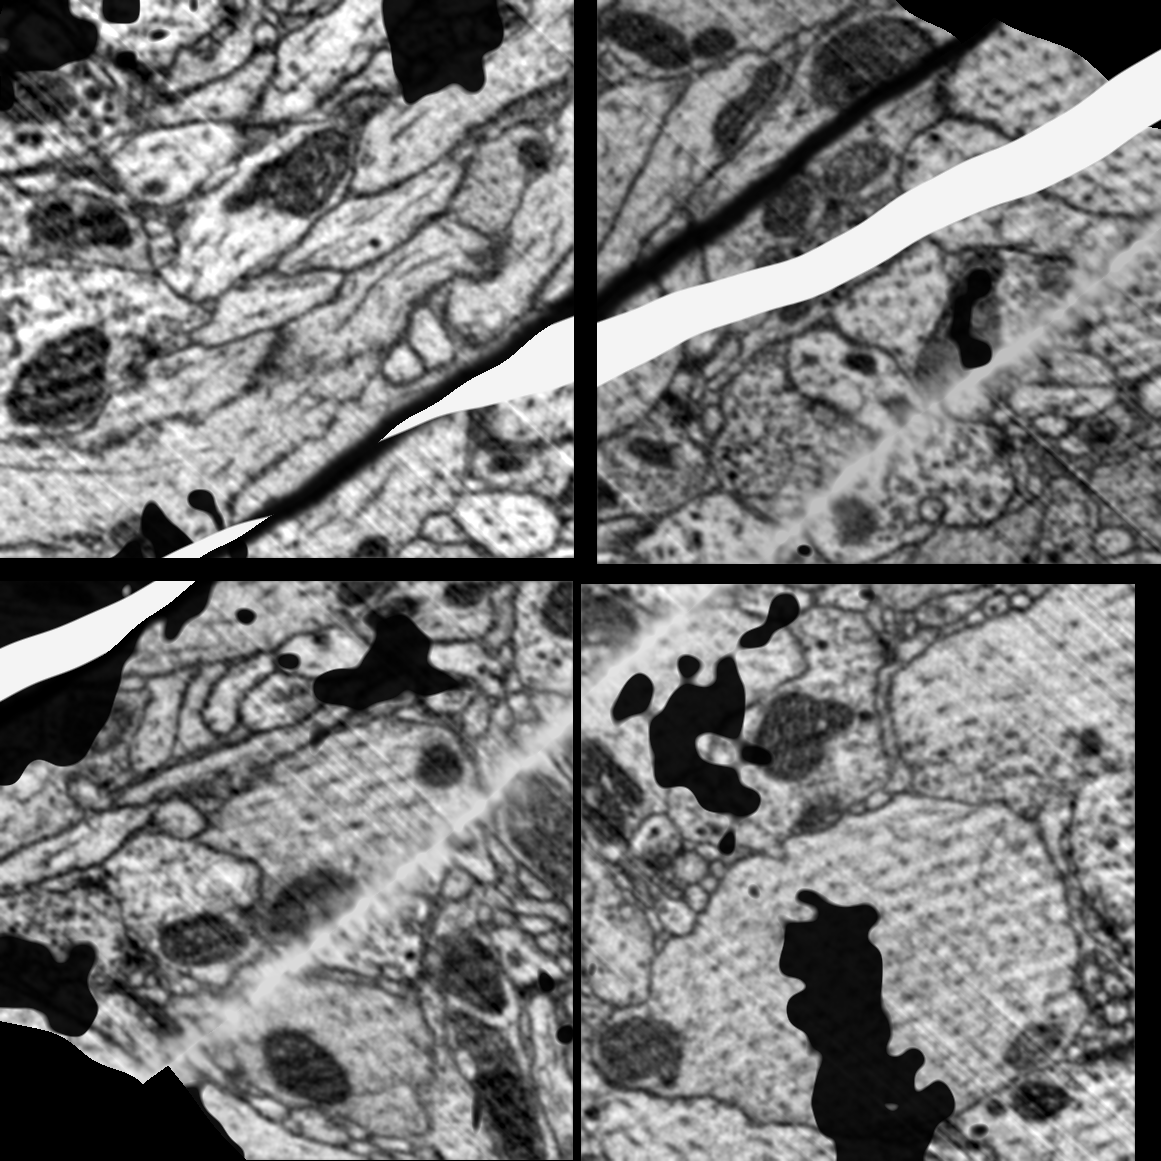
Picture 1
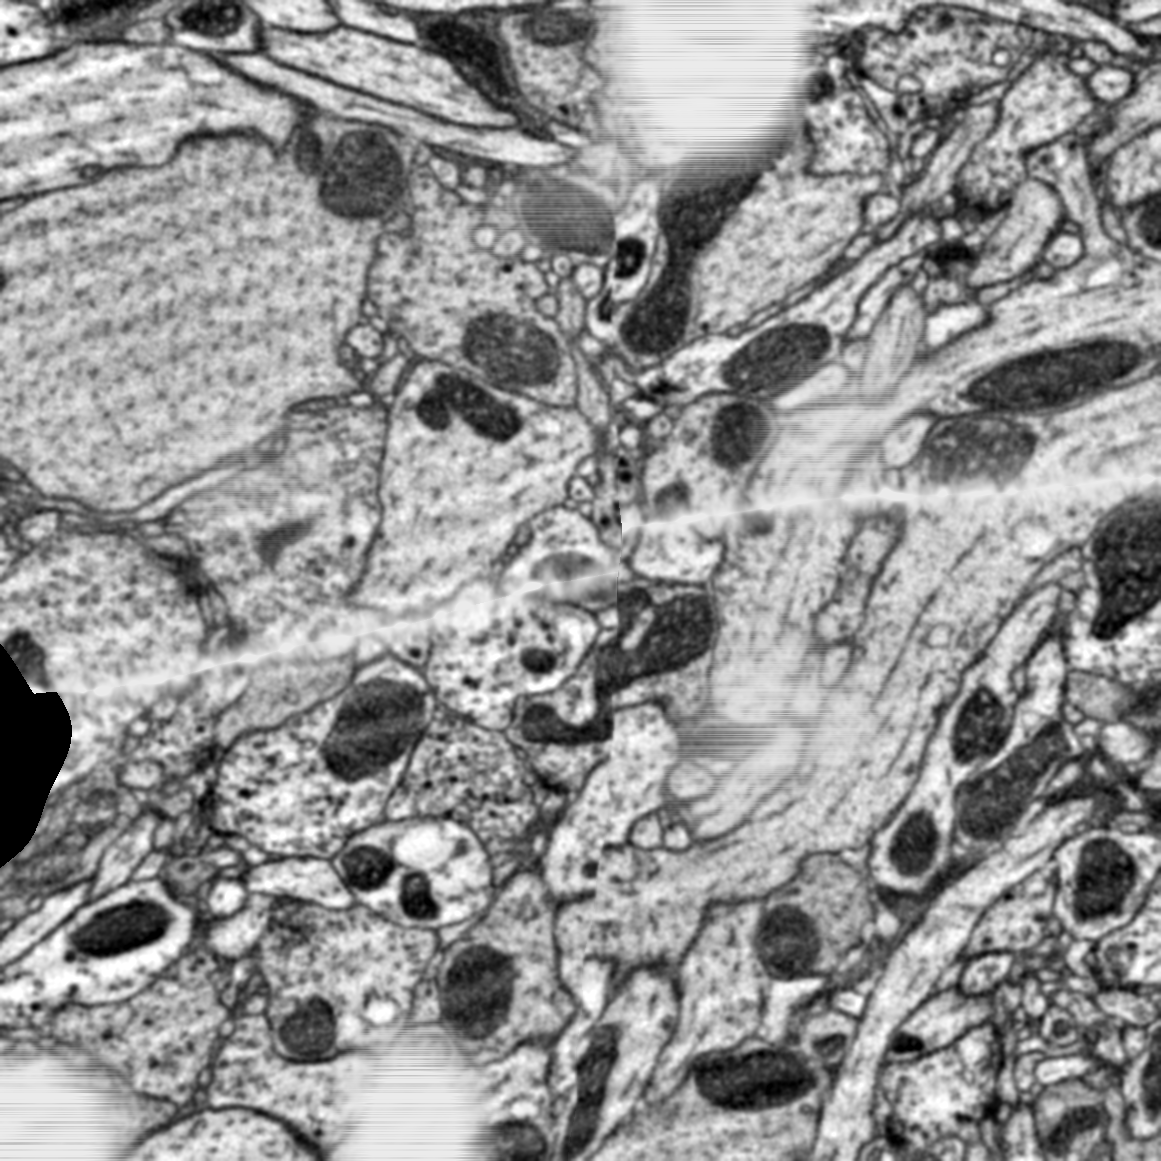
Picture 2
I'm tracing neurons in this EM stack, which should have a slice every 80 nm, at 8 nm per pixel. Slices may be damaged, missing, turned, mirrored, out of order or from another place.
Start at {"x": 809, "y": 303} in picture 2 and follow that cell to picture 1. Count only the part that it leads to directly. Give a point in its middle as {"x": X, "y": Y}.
{"x": 283, "y": 698}

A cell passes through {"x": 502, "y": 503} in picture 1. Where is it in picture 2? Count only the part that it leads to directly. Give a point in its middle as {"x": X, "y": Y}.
{"x": 671, "y": 553}

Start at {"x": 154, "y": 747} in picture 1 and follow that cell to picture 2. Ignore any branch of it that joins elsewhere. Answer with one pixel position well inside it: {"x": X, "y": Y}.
{"x": 892, "y": 349}

